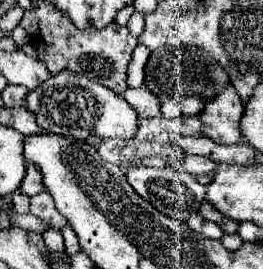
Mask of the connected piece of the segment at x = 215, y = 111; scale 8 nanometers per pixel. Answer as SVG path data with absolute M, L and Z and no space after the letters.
M228 86L218 98L206 104L202 110L200 120L204 122L204 136L218 142L218 144L236 144L242 140L240 120L244 114L244 104L238 98L236 90Z

